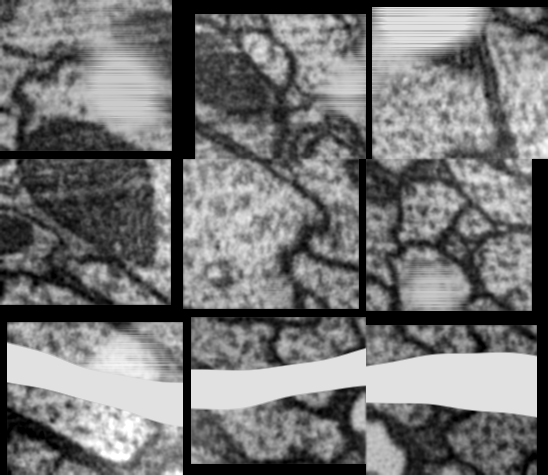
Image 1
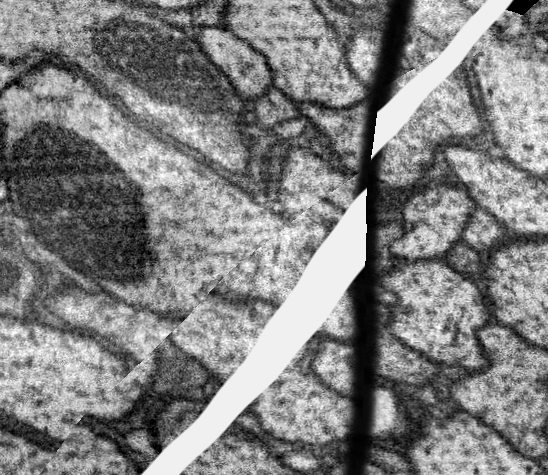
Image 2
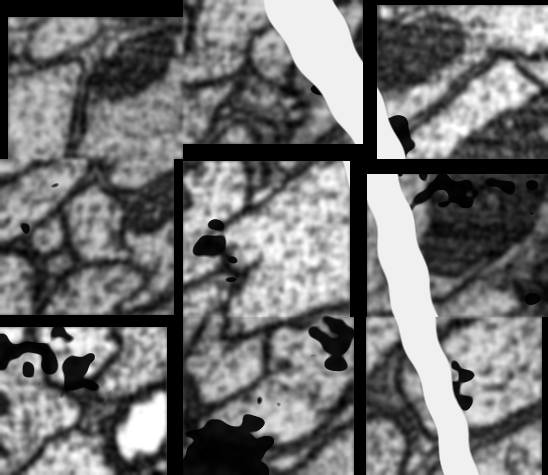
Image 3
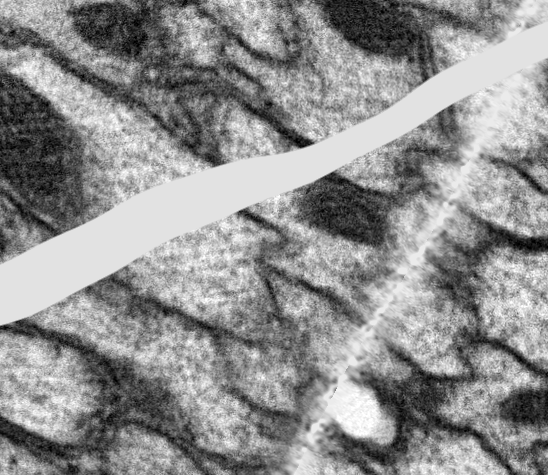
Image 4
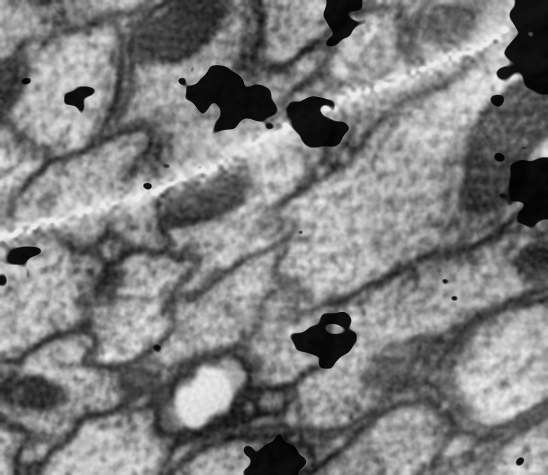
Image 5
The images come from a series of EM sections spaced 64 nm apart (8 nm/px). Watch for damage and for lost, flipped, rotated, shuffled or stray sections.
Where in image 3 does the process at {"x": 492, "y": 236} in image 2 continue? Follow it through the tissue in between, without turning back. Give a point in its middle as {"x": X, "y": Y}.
{"x": 48, "y": 238}

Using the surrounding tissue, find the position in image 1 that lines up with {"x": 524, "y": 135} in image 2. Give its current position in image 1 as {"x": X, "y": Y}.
{"x": 529, "y": 144}

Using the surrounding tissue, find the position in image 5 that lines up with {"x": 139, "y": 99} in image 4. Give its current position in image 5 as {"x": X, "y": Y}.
{"x": 385, "y": 113}

